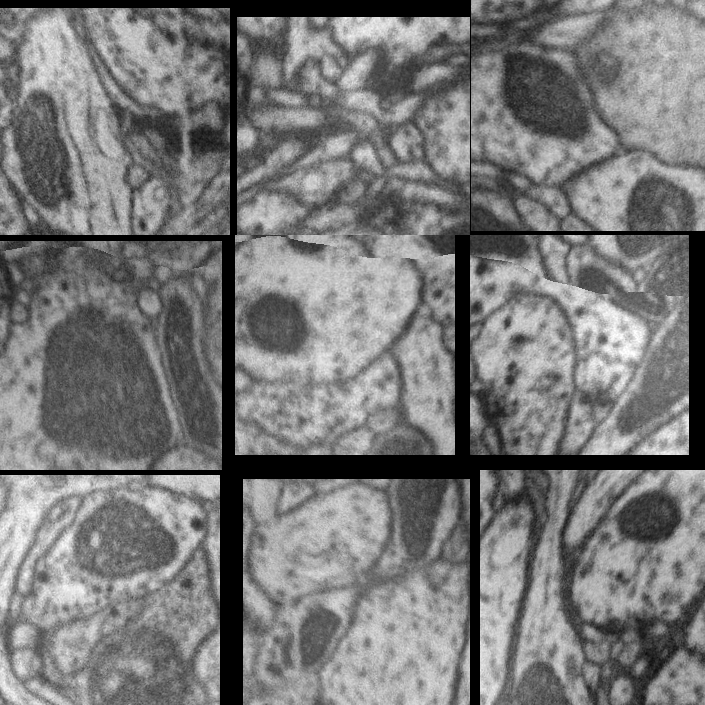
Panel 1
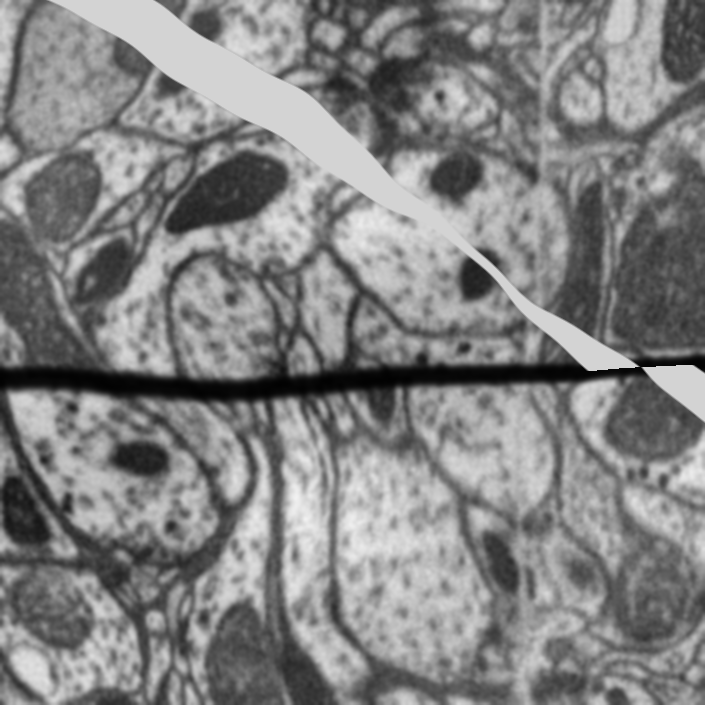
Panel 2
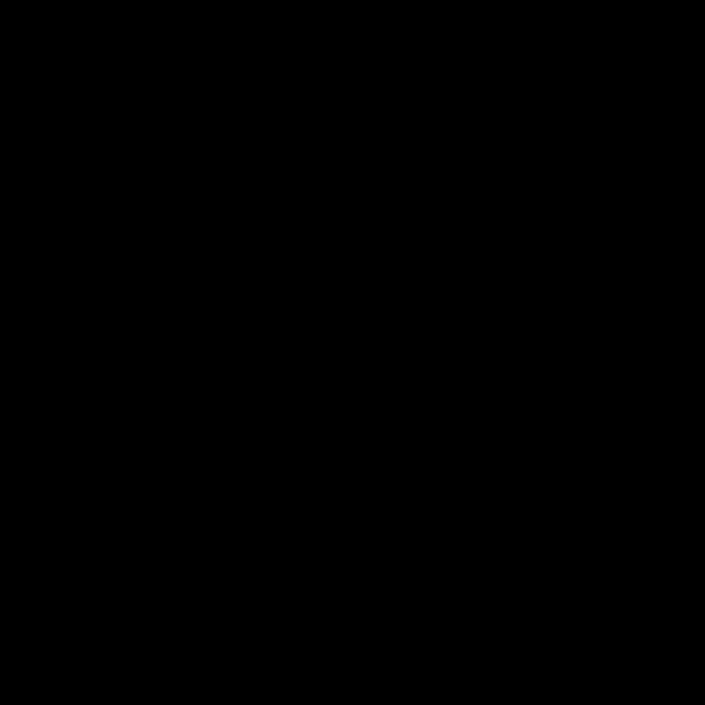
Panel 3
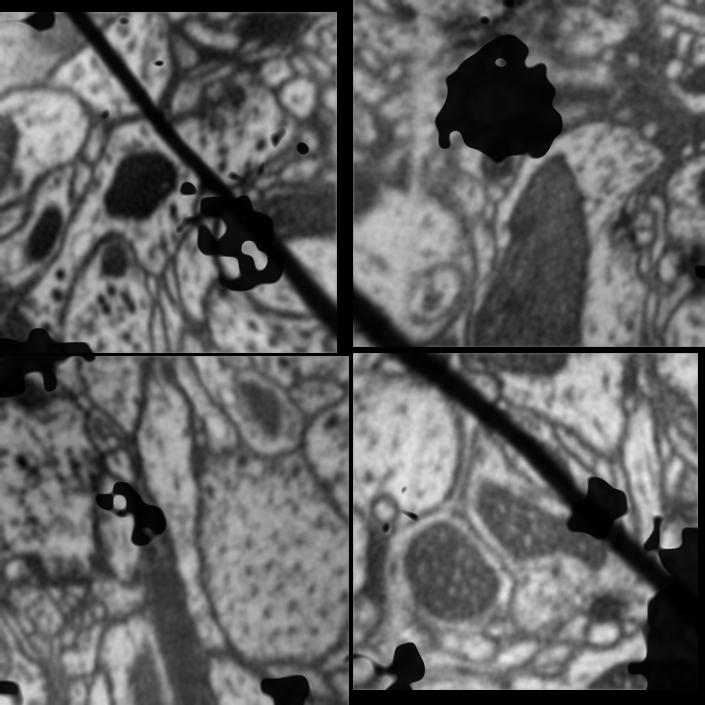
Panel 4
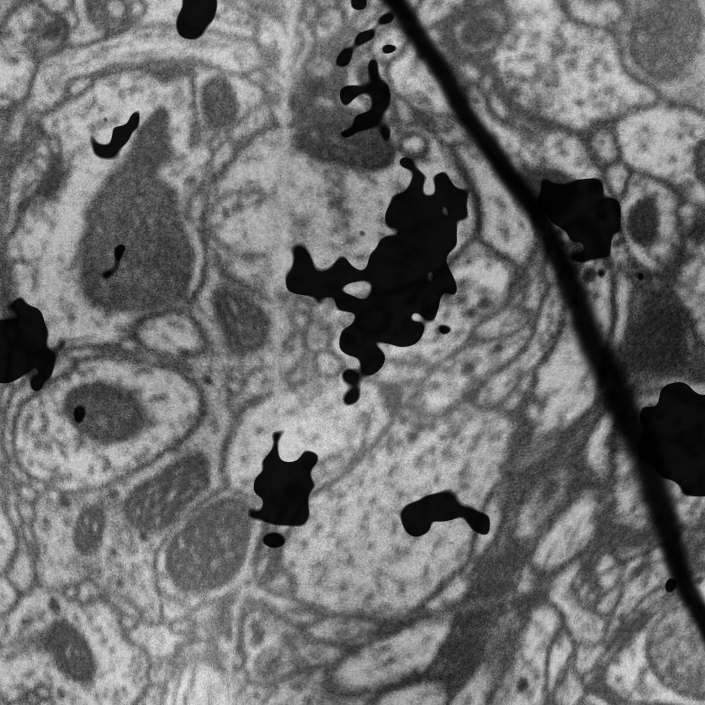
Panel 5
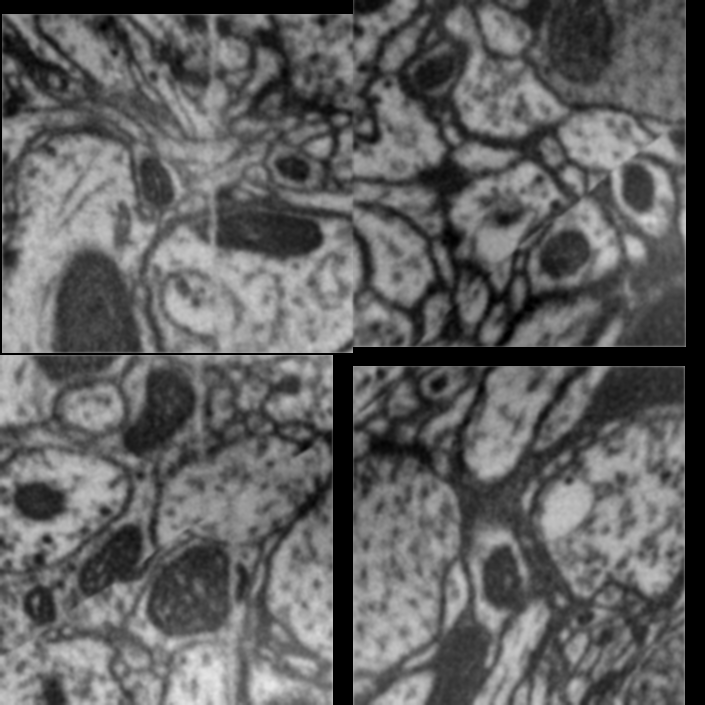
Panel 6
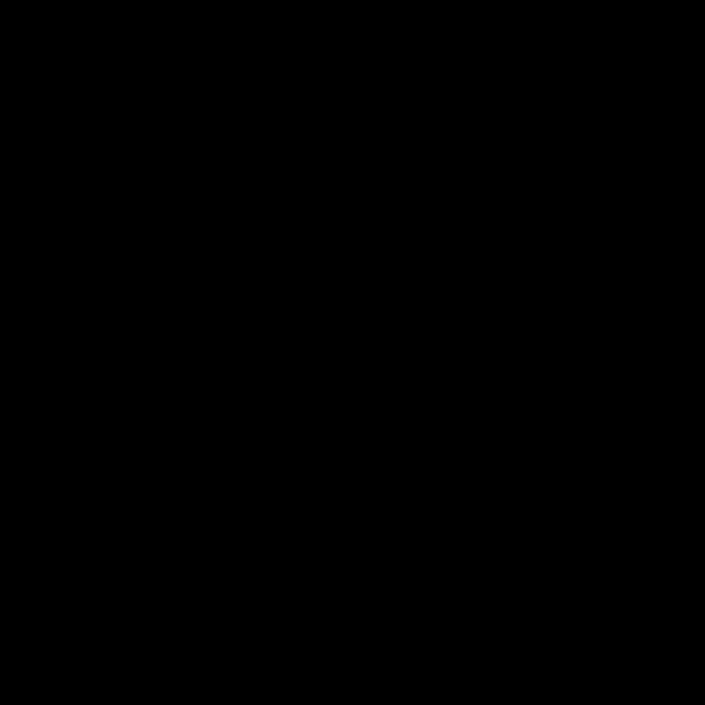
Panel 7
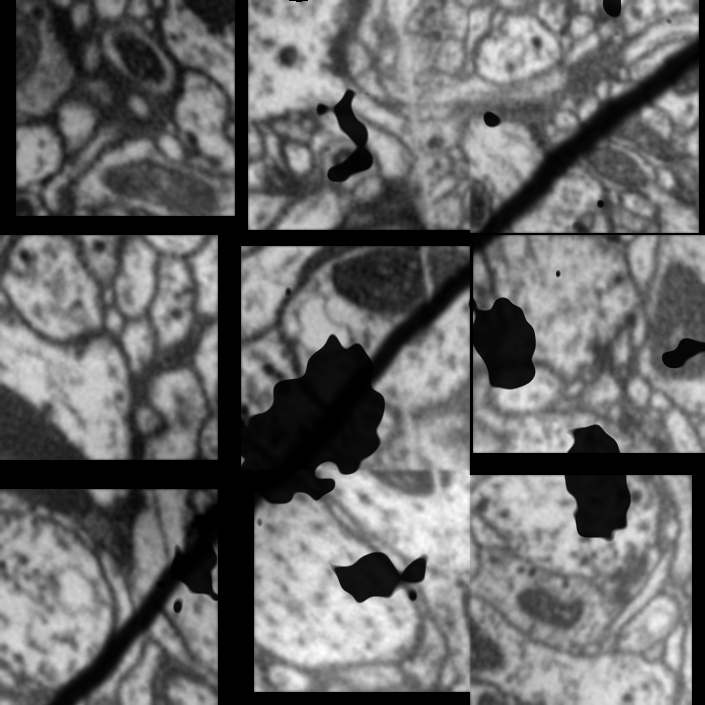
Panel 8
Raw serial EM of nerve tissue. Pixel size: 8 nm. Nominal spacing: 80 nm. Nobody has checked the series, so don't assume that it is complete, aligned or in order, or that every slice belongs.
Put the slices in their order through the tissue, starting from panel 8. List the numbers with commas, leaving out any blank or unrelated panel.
8, 6, 5, 4, 2, 1

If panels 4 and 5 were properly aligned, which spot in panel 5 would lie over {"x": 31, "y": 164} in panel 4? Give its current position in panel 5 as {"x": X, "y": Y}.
{"x": 673, "y": 179}

